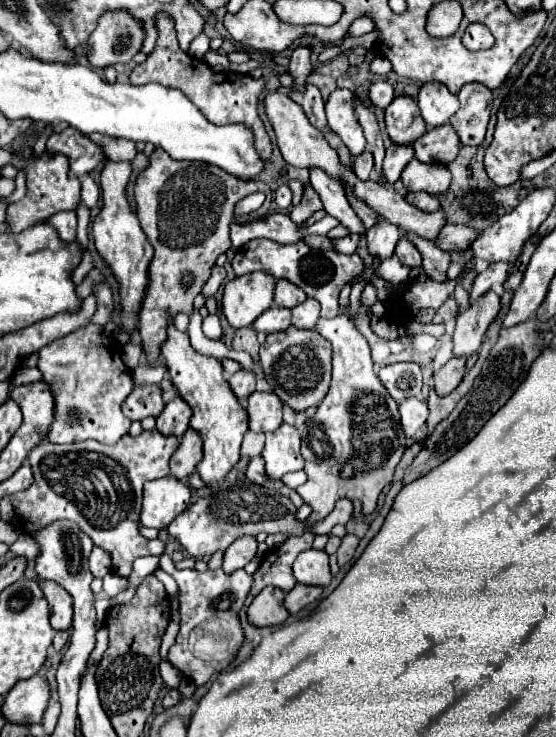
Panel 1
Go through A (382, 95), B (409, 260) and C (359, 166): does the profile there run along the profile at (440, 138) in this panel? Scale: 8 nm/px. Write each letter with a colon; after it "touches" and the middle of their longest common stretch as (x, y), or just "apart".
A: apart
B: apart
C: apart

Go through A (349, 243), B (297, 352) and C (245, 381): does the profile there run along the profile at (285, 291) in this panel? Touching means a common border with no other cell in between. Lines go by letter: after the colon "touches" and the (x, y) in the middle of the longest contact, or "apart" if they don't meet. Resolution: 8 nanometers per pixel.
A: apart
B: apart
C: apart

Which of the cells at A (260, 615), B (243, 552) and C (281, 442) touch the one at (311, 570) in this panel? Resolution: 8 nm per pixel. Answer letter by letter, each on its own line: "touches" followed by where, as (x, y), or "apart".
A: apart
B: apart
C: apart

